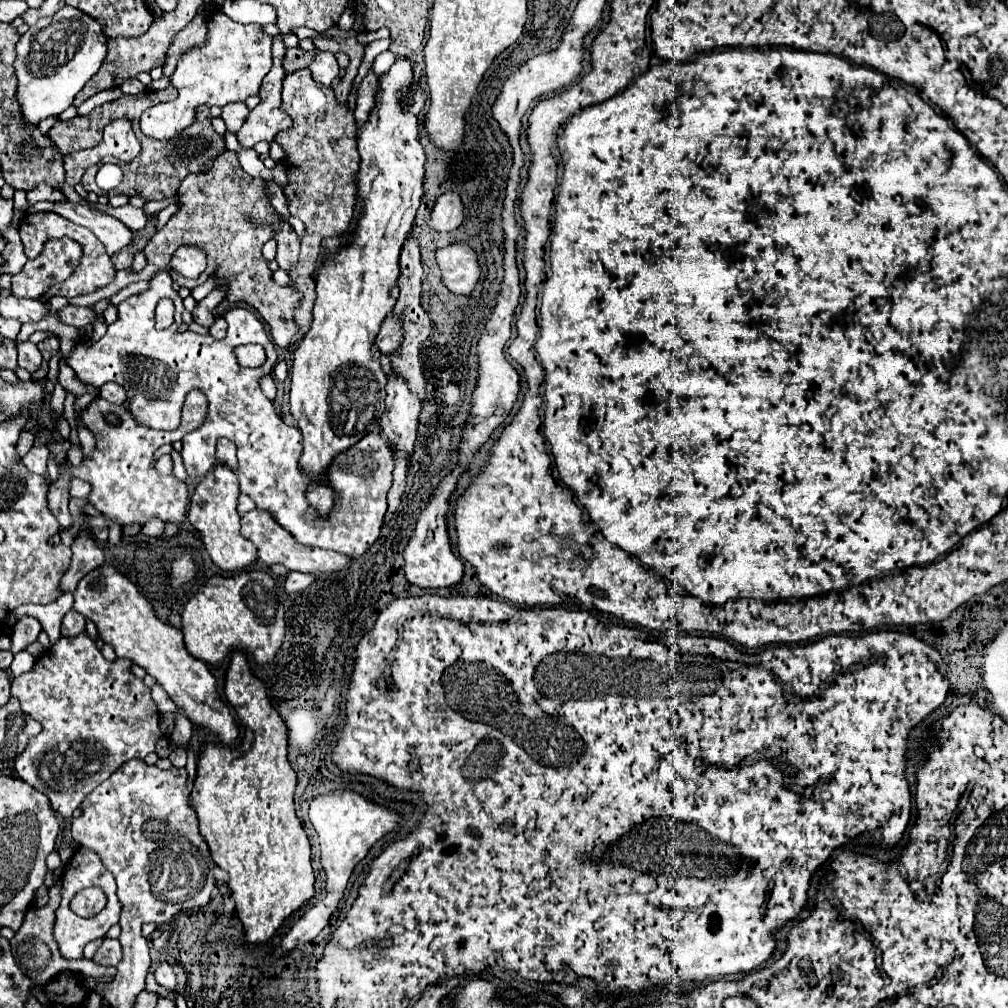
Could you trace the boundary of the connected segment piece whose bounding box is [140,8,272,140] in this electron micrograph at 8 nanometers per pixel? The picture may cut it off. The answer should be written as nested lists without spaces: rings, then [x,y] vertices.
[[[210,8],[206,16],[208,34],[202,46],[194,46],[186,50],[174,74],[170,76],[170,84],[178,90],[178,96],[172,102],[156,104],[142,114],[140,126],[146,136],[168,140],[174,134],[182,132],[194,122],[196,106],[224,106],[230,102],[244,102],[248,96],[256,96],[260,90],[262,78],[272,68],[272,36],[264,32],[258,24],[238,24],[230,20],[218,8]]]

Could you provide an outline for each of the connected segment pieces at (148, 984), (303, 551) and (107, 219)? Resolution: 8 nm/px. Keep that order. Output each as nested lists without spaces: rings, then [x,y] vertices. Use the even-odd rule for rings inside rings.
[[[152,968],[149,969],[148,974],[146,976],[145,981],[145,990],[149,992],[156,993],[160,996],[166,997],[166,989],[162,986],[160,986],[156,981],[154,977],[154,970]]]
[[[252,510],[248,514],[242,514],[242,536],[248,538],[256,550],[258,550],[258,558],[266,564],[266,566],[274,566],[274,564],[282,564],[288,570],[298,570],[298,572],[310,572],[310,574],[330,574],[336,572],[338,568],[344,568],[350,558],[342,556],[338,552],[330,552],[330,550],[322,550],[322,548],[310,548],[304,544],[298,544],[294,540],[294,536],[290,536],[290,532],[286,532],[284,528],[278,528],[278,524],[274,520],[270,520],[270,516],[264,516],[264,512]]]
[[[64,200],[58,204],[56,202],[36,202],[28,208],[28,212],[56,212],[70,222],[86,226],[106,246],[106,252],[110,256],[132,242],[132,230],[128,230],[118,218],[102,210],[96,210],[88,204],[70,202],[70,200]]]

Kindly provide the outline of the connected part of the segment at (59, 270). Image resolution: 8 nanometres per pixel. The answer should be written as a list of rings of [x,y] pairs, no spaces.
[[[70,238],[50,240],[42,254],[34,260],[28,260],[24,268],[12,278],[12,294],[18,298],[24,296],[42,296],[42,292],[54,284],[62,282],[70,276],[72,268],[76,268],[82,246]]]

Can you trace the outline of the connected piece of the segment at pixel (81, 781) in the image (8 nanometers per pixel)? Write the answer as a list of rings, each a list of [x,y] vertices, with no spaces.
[[[84,630],[74,638],[60,638],[36,660],[30,672],[12,680],[12,696],[20,700],[22,712],[42,724],[42,732],[30,738],[26,750],[14,760],[16,774],[38,792],[46,794],[52,802],[52,810],[62,818],[72,818],[72,812],[82,804],[86,794],[102,784],[126,760],[146,758],[154,752],[154,744],[162,736],[158,728],[160,712],[150,698],[150,688],[130,672],[130,666],[132,662],[122,658],[108,662]]]

